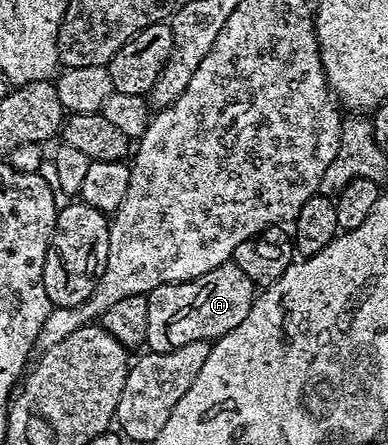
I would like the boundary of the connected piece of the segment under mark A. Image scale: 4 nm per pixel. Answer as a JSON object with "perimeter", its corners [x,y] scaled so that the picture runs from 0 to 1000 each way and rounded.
{"perimeter":[[[603,587],[474,636],[438,636],[394,649],[379,663],[384,730],[376,778],[394,789],[443,789],[497,766],[534,771],[611,739],[657,681],[662,647]]]}

